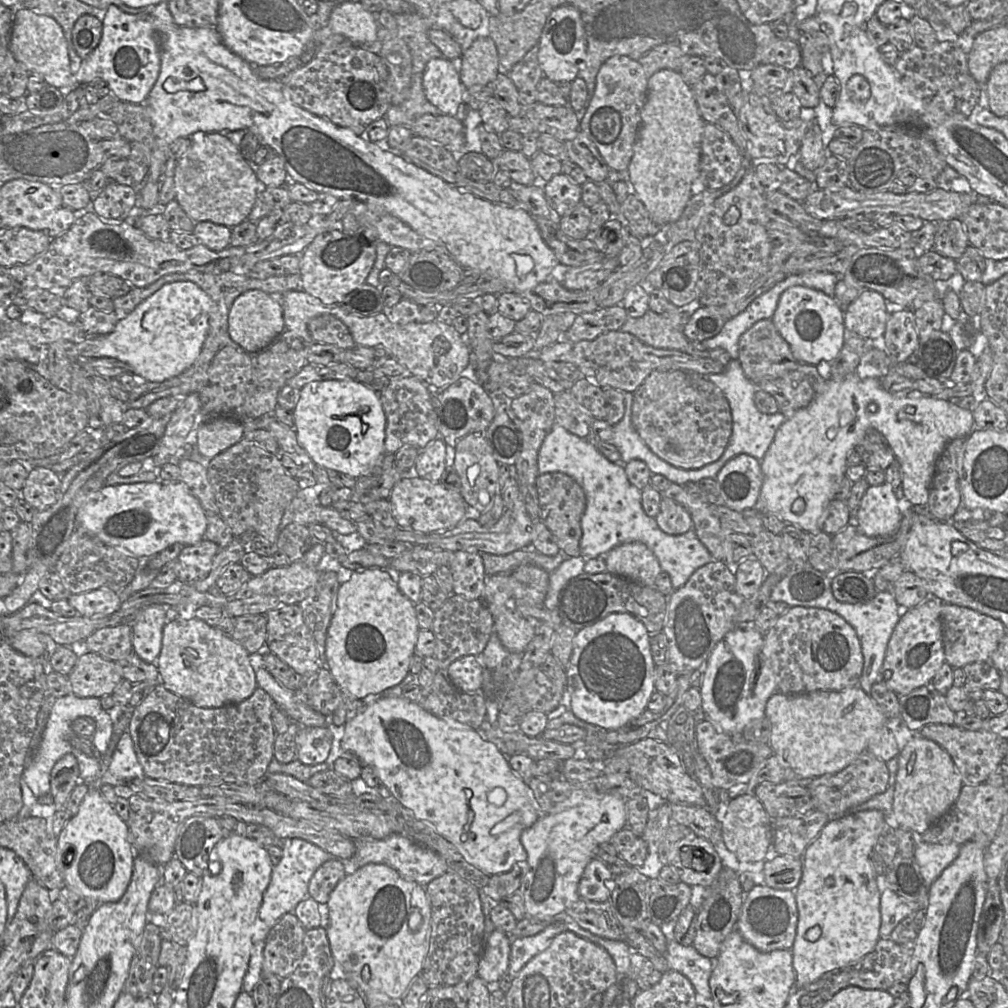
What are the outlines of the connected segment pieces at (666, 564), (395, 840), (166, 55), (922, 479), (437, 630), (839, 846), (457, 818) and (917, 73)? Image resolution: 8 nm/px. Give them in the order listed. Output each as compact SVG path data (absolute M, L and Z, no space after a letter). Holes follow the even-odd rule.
M557 423L553 425L550 433L545 437L538 454L539 475L551 472L567 474L582 487L586 497L586 508L581 517L580 555L566 558L555 570L549 573L549 587L543 601L543 606L546 609L557 610L561 590L571 578L584 571L587 559L607 555L612 548L622 543L641 542L645 544L657 558L661 570L669 575L673 591L685 585L697 569L715 560L693 528L682 534L669 534L659 527L654 517L650 517L644 512L641 490L630 483L621 464L609 461L598 452L587 438L580 438Z
M391 834L381 839L358 840L355 854L347 863L345 862L345 873L370 863L386 864L395 869L407 881L415 882L425 888L432 880L448 871L448 866L442 857L401 834Z
M177 25L168 35L162 37L161 49L161 69L159 77L151 89L144 105L150 121L153 126L154 145L148 169L148 179L159 181L168 158L168 147L178 137L189 137L193 133L202 131L221 132L226 135L229 131L235 130L250 130L261 137L276 154L282 159L286 173L288 175L288 183L301 183L307 188L317 193L327 193L334 196L338 200L351 200L364 203L371 206L374 211L385 211L396 217L405 226L410 235L418 235L425 239L430 239L435 242L435 246L423 246L422 250L433 250L434 248L443 248L446 252L462 267L464 276L466 271L478 271L482 276L489 276L503 281L508 290L514 292L524 292L535 288L540 283L544 282L551 276L554 268L558 265L554 252L544 241L539 227L535 219L525 210L520 207L502 206L485 198L477 197L475 194L459 188L453 184L446 182L442 177L435 175L415 164L410 162L406 157L399 153L399 150L393 150L383 143L375 143L369 141L365 136L356 135L351 129L333 124L331 121L316 116L293 104L287 96L287 88L276 79L261 78L255 70L255 67L250 65L243 58L233 53L224 44L222 37L216 27L183 27Z
M855 372L841 380L829 377L824 379L812 402L786 418L777 429L769 449L760 461L763 482L755 509L771 512L785 523L793 524L809 534L818 533L824 511L834 499L845 476L848 454L871 428L883 435L901 466L902 489L909 506L926 507L940 455L950 441L967 438L973 426L972 411L949 400L924 395L919 391L896 395L883 389L879 378L861 379Z
M450 594L440 608L434 611L430 629L435 638L433 656L439 662L439 671L446 672L449 665L460 657L480 656L494 630L494 617L482 599L466 599Z
M879 810L852 811L839 819L829 820L806 848L802 857L802 876L794 890L798 911L796 936L791 949L795 987L813 983L827 972L843 970L874 950L880 939L881 892L872 864L872 852L885 825L885 816ZM814 926L820 928L821 935L812 942L807 939L807 931Z
M379 697L366 704L348 722L342 739L343 752L349 752L358 757L365 765L374 767L389 793L405 808L411 810L416 819L429 822L434 830L452 843L463 858L474 867L481 870L487 876L493 876L510 871L514 866L523 869L523 877L526 873L527 853L521 843L522 832L530 828L539 818L540 810L534 805L527 795L527 784L512 770L508 757L500 751L498 746L490 739L482 736L478 730L458 722L452 718L438 717L423 709L418 703L399 697Z
M941 40L930 48L913 45L899 55L894 67L912 93L947 113L970 116L978 102L981 87L969 72L967 53L952 40Z

